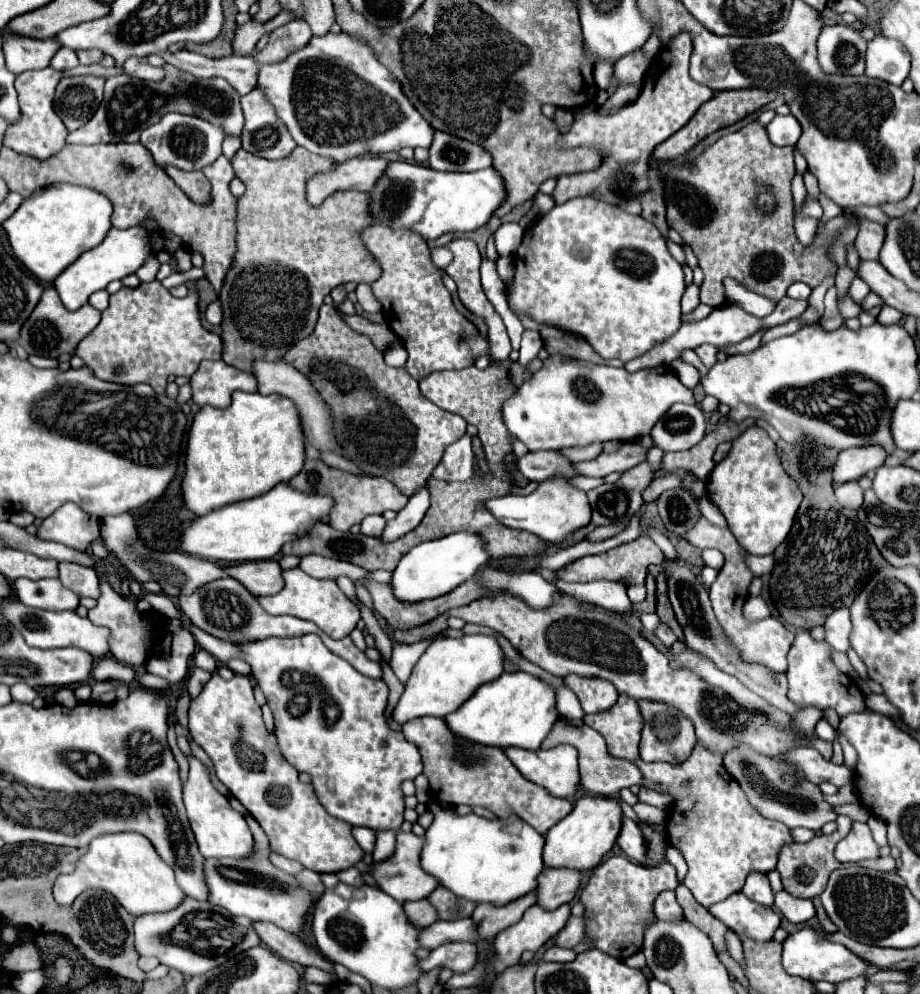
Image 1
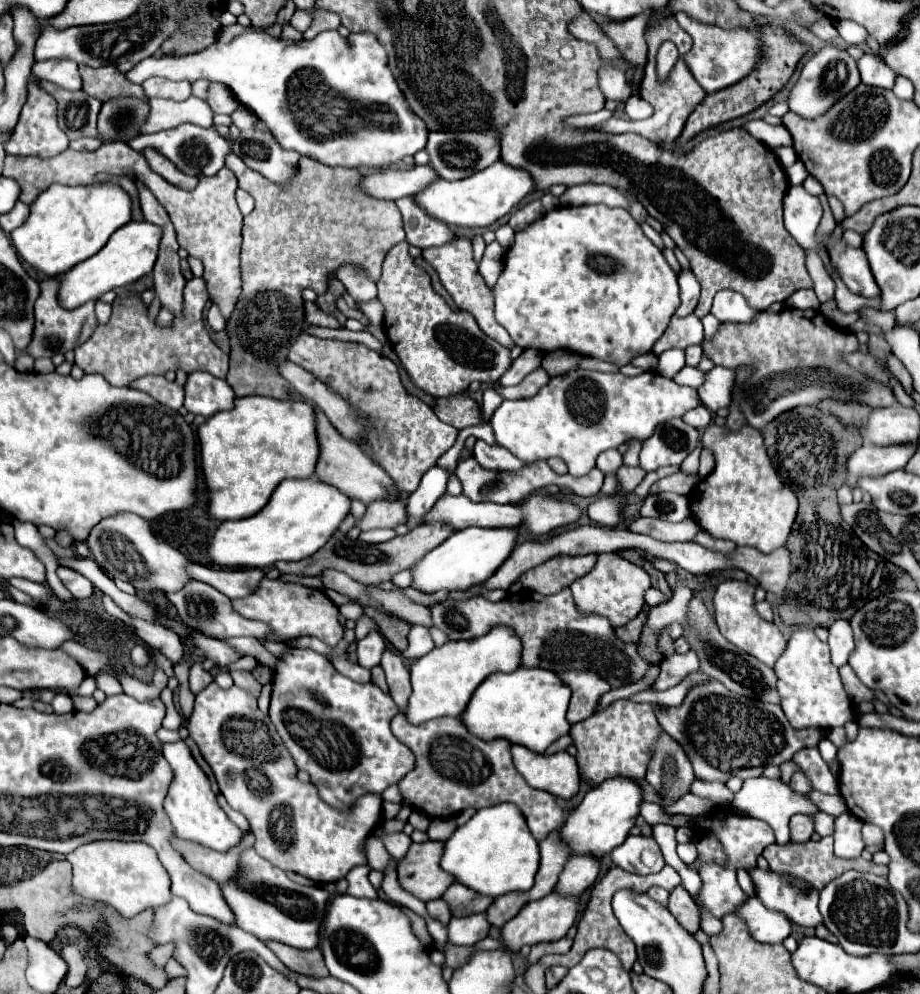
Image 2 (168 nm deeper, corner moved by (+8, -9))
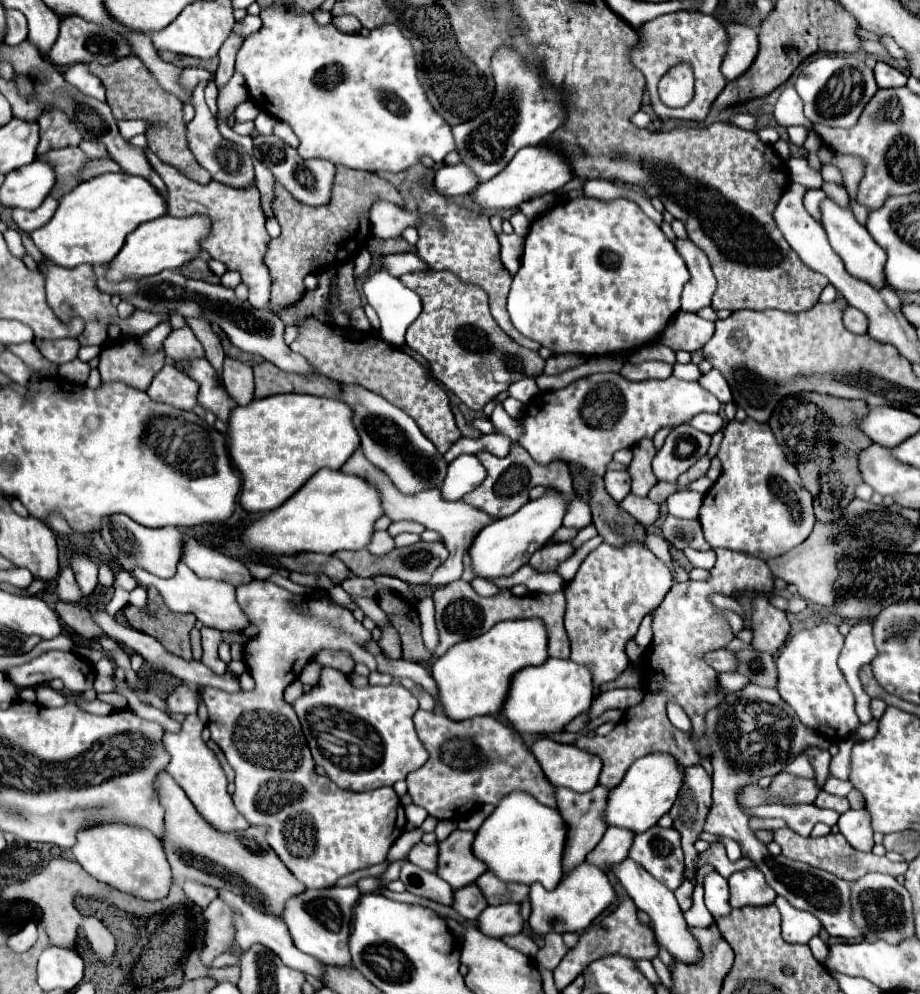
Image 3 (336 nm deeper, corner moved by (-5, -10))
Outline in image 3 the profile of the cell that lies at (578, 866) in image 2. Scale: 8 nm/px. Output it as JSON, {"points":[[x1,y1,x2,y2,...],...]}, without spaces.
{"points":[[609,827,601,839,601,843,587,855,585,861,589,861,591,865,599,867,603,873,607,873,611,869,611,865,621,863,623,859,627,859,627,851,633,843,633,833,627,829,619,829,619,827]]}

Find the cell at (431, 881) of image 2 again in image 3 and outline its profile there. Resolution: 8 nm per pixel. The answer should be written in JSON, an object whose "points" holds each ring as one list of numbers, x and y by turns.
{"points":[[457,829,445,841,439,843,435,873,443,877,453,891,475,883,475,879,487,871,487,867,471,853,473,837,475,837,473,831]]}

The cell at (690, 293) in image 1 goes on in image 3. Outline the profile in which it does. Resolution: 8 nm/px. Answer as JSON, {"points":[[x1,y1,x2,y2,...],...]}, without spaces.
{"points":[[677,241,675,243,679,255,685,259,691,279,683,287,681,295,681,309,687,313,697,313,699,309,711,305,711,297,717,287,717,279,709,267,709,259,703,251,693,245,691,241]]}

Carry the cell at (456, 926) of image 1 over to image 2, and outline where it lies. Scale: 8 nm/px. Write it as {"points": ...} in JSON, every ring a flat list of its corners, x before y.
{"points":[[486,912,470,914,462,918,452,918,448,924,448,940,458,946,474,946,490,932,490,922,486,918]]}

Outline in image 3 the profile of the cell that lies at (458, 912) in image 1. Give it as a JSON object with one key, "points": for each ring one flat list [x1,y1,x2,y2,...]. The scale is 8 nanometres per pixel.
{"points":[[485,871,475,885,481,889,483,897,487,899,487,905,503,905,503,903,521,903,529,895,527,885,517,883,503,883,499,881,491,871]]}

